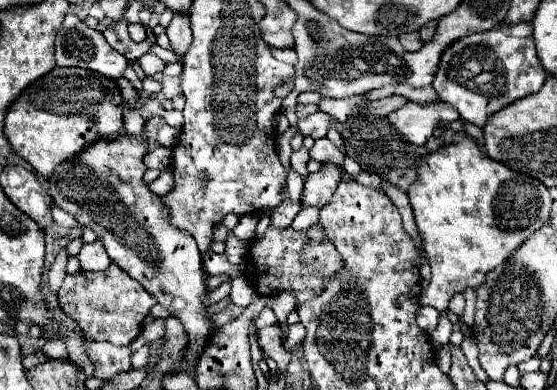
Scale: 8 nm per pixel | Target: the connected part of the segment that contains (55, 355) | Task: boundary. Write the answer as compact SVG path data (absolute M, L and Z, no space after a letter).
M45 339L43 345L39 347L39 351L47 357L47 359L59 359L59 357L67 357L65 345L59 339Z

